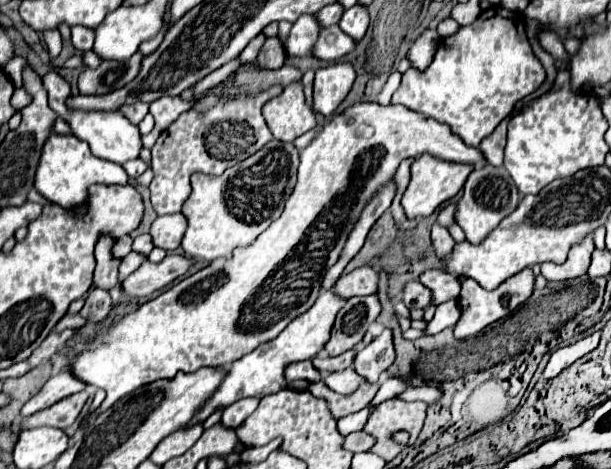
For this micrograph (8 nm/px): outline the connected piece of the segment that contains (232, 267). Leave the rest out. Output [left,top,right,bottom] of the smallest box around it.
[69,103,485,417]

